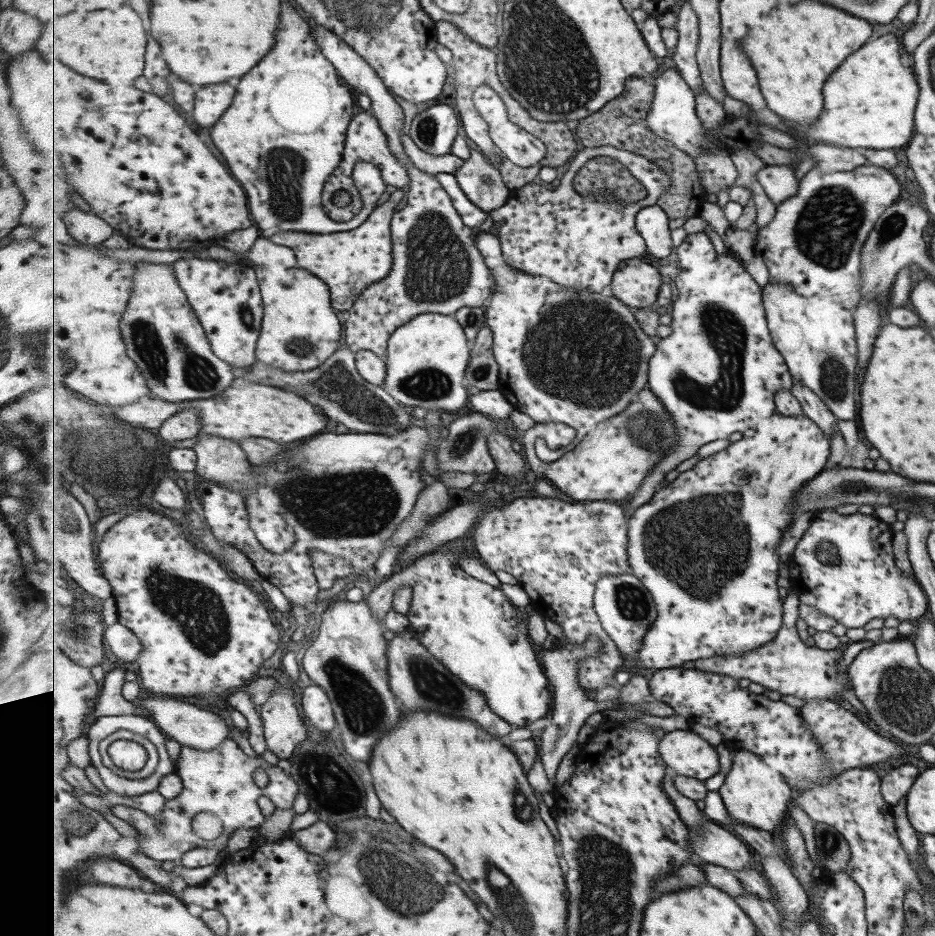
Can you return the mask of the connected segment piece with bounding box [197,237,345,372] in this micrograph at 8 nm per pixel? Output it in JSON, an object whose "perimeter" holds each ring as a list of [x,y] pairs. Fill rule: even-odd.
{"perimeter":[[[261,237],[247,254],[213,245],[201,250],[197,256],[228,263],[247,260],[256,270],[266,310],[258,340],[259,362],[282,368],[285,372],[310,371],[321,367],[338,351],[345,328],[331,300],[330,285],[299,267],[295,250]]]}

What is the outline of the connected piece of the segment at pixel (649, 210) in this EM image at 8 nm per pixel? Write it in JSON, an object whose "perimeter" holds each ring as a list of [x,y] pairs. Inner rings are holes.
{"perimeter":[[[658,205],[643,208],[639,212],[637,227],[651,255],[667,258],[677,247],[671,240],[670,218]]]}

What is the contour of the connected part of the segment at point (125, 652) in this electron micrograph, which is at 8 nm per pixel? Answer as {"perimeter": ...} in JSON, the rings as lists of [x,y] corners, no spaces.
{"perimeter":[[[121,623],[108,626],[104,632],[104,639],[106,645],[110,646],[111,653],[125,663],[136,663],[143,653],[141,639]]]}

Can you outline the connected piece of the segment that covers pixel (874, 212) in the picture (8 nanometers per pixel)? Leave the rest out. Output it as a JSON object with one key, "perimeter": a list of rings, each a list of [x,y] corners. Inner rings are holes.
{"perimeter":[[[869,162],[852,168],[849,171],[831,172],[828,174],[815,171],[814,167],[801,179],[801,188],[799,194],[793,195],[791,199],[785,200],[783,204],[776,206],[776,215],[774,219],[764,227],[758,229],[759,233],[759,253],[765,259],[770,270],[770,280],[778,283],[785,283],[787,286],[793,286],[799,294],[803,296],[817,296],[821,304],[841,304],[843,308],[847,308],[853,312],[858,306],[859,298],[861,296],[861,288],[858,285],[861,283],[861,255],[862,248],[866,244],[867,236],[870,234],[875,221],[881,214],[894,204],[900,198],[903,188],[899,185],[896,178],[893,177],[888,169],[879,166],[871,165]]]}

